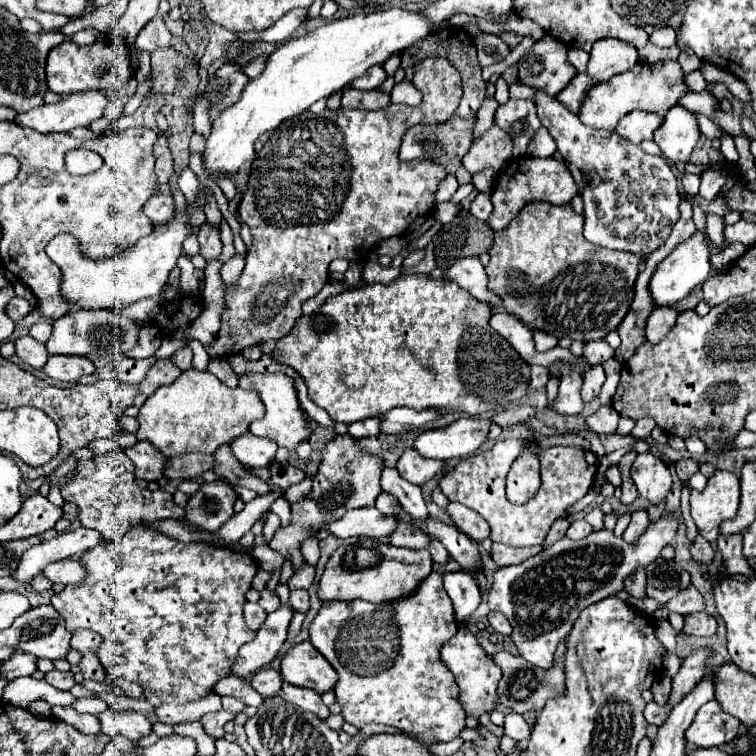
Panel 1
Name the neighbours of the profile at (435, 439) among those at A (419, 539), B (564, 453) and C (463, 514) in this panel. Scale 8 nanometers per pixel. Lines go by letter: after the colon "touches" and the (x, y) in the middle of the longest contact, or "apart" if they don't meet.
A: apart
B: touches (476, 452)
C: apart

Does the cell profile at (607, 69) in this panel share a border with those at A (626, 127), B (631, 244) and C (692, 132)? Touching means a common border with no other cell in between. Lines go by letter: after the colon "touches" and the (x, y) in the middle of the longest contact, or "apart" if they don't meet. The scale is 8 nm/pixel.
A: apart
B: touches (562, 102)
C: apart

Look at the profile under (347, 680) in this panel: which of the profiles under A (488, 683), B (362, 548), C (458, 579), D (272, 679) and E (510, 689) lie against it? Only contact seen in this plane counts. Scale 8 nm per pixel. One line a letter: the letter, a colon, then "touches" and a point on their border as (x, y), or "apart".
A: touches (450, 673)
B: touches (379, 602)
C: touches (450, 599)
D: apart
E: apart

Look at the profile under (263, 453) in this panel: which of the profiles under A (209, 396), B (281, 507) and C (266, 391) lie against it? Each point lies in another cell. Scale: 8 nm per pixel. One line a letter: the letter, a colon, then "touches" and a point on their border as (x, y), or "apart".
A: touches (238, 436)
B: apart
C: touches (265, 436)

